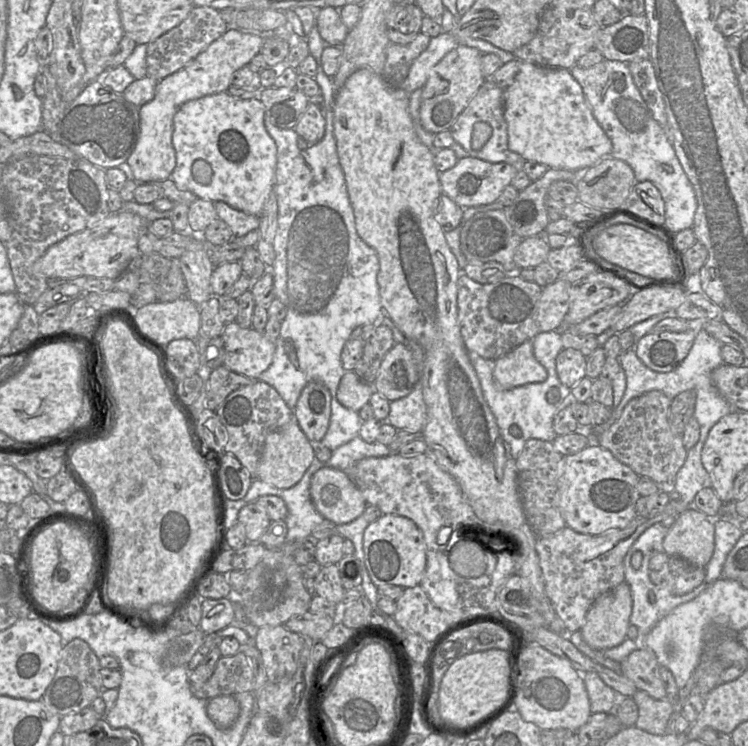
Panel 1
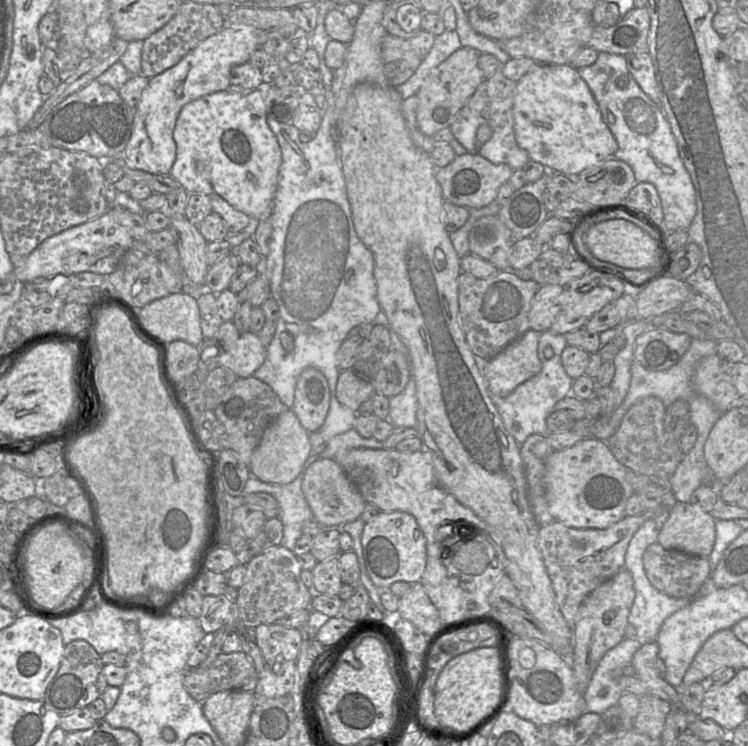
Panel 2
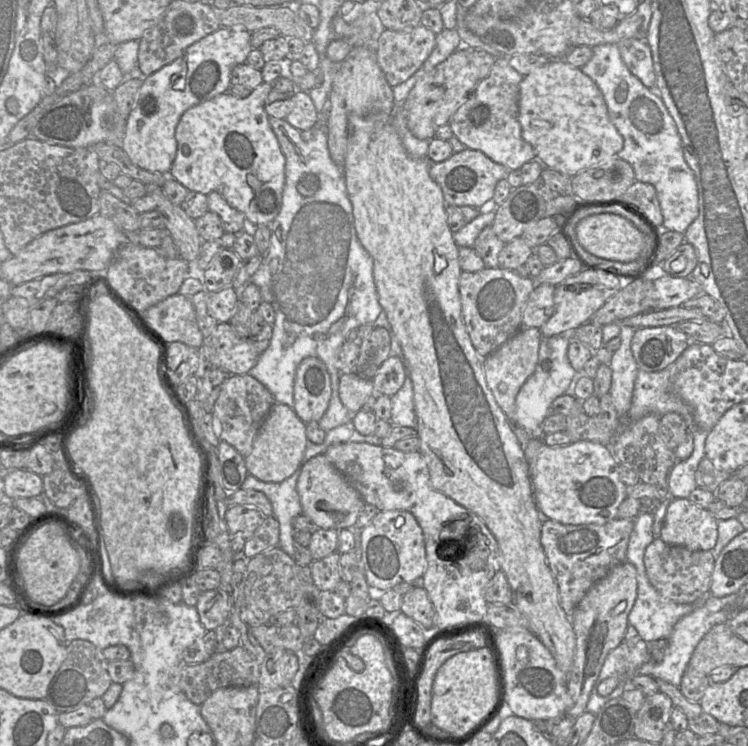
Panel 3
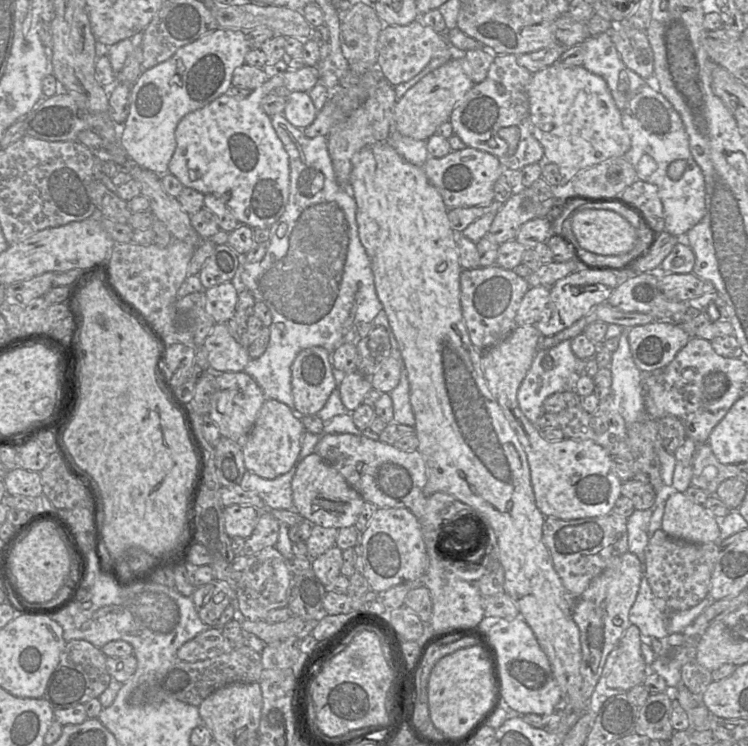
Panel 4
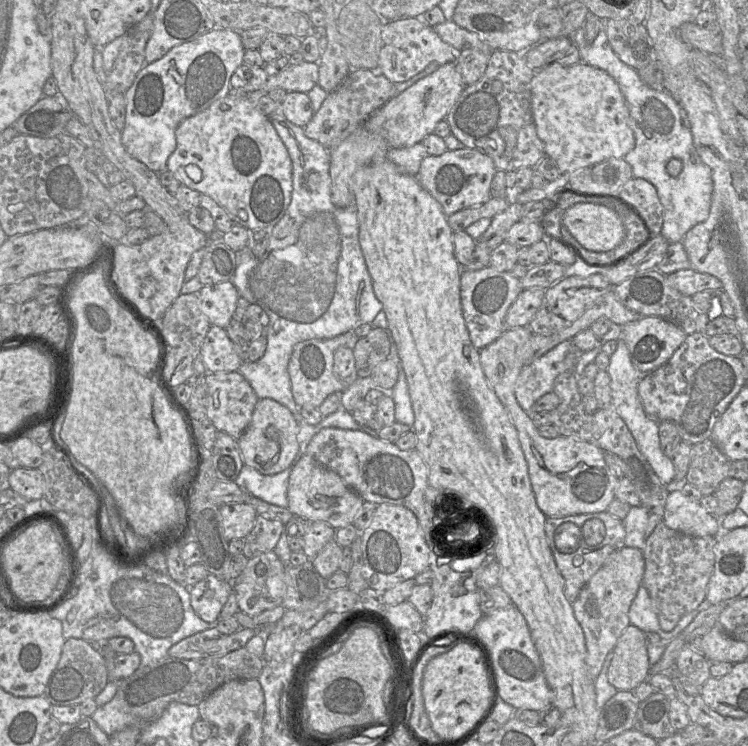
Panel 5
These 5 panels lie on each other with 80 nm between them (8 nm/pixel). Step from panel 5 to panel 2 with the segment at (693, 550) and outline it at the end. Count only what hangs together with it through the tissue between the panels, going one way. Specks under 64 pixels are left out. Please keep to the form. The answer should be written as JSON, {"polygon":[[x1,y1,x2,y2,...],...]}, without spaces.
{"polygon":[[659,542,651,544,646,549,643,563,652,586,674,598,688,598,695,595,702,585,711,578,708,557,696,556,675,549,665,549]]}

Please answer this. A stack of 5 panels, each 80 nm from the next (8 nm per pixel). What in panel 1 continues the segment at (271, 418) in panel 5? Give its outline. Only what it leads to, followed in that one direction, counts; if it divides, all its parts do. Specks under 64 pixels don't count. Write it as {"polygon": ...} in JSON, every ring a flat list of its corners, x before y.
{"polygon":[[293,418,266,436,257,467,257,478,277,488,290,488,303,477,314,459,315,444,307,438]]}

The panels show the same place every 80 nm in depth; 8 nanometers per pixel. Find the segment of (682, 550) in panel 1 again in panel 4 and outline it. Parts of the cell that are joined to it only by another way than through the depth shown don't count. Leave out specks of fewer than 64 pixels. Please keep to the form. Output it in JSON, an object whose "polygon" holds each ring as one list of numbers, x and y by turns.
{"polygon":[[668,490,661,529,673,538,706,544,718,540,720,520,684,493]]}

